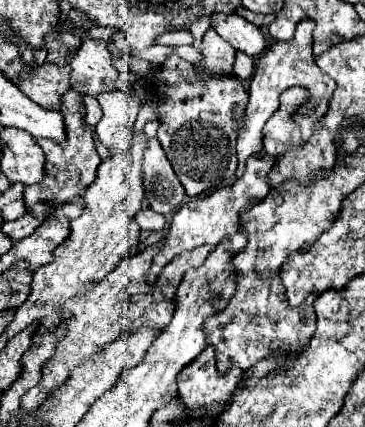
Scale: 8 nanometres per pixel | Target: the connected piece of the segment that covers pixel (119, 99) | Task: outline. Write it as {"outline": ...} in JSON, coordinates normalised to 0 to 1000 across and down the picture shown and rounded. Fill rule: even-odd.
{"outline":[[[299,213],[266,227],[282,274],[260,293],[266,326],[299,354],[348,358],[364,321],[364,288],[381,265],[381,237],[342,213]]]}

